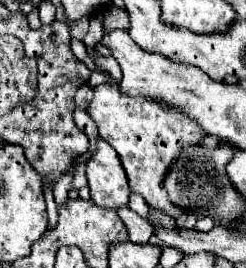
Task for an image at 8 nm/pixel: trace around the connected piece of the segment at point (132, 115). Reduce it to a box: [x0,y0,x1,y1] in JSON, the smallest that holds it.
[88,83,204,219]

